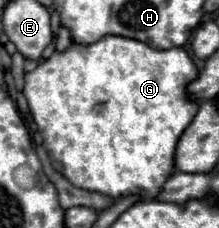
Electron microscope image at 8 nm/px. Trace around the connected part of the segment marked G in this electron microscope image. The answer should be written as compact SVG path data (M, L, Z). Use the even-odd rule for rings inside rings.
M104 36L96 44L90 44L90 46L72 44L66 52L54 52L46 62L38 64L36 70L32 70L32 72L28 72L24 76L24 96L28 100L30 112L34 116L34 122L40 124L40 136L44 140L44 148L50 154L52 166L64 178L68 178L78 188L84 188L84 190L90 190L90 192L108 194L112 198L120 198L120 196L130 196L132 194L132 196L142 196L144 200L154 200L154 198L158 198L158 194L160 194L162 186L166 184L166 180L176 172L174 150L176 150L178 138L184 132L184 128L192 122L194 114L200 108L200 102L194 100L188 94L188 84L194 82L196 78L198 78L198 68L190 60L190 56L186 54L184 48L156 50L156 48L150 48L144 42L138 42L138 40L128 40L128 38L122 38L122 36Z

